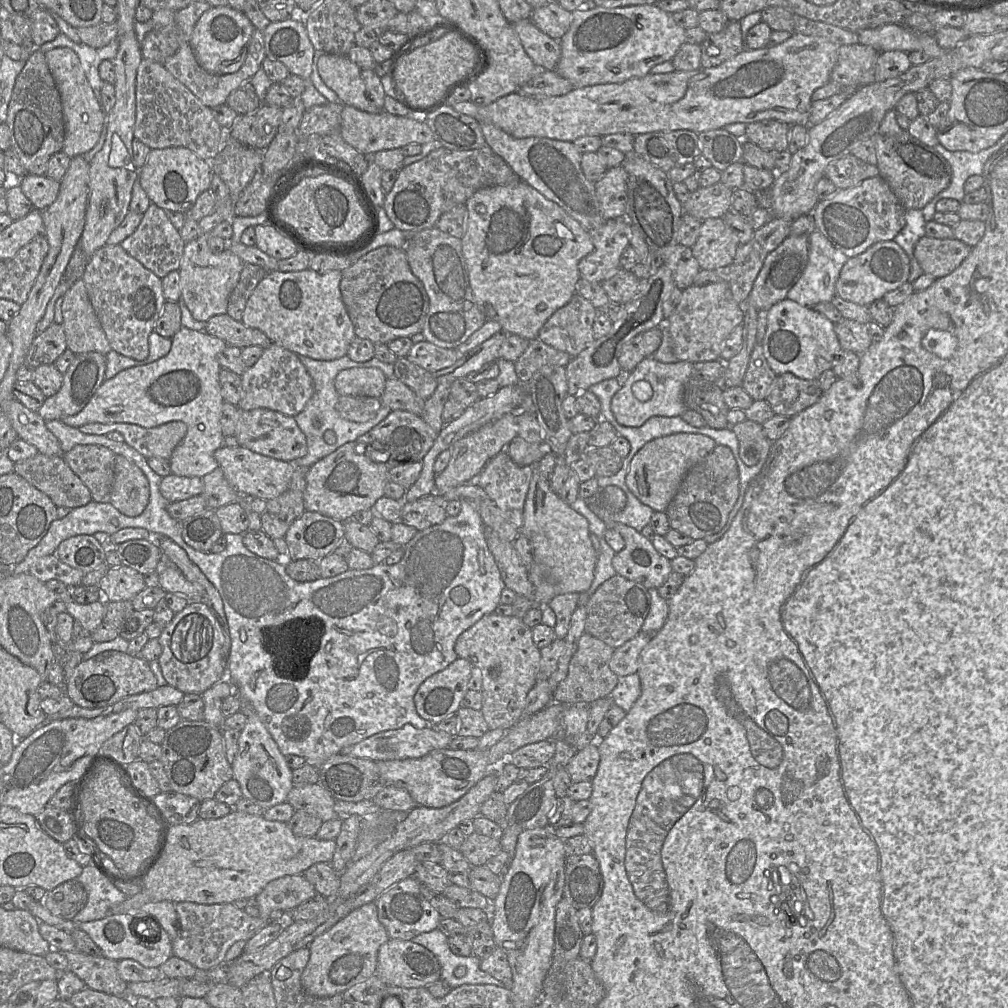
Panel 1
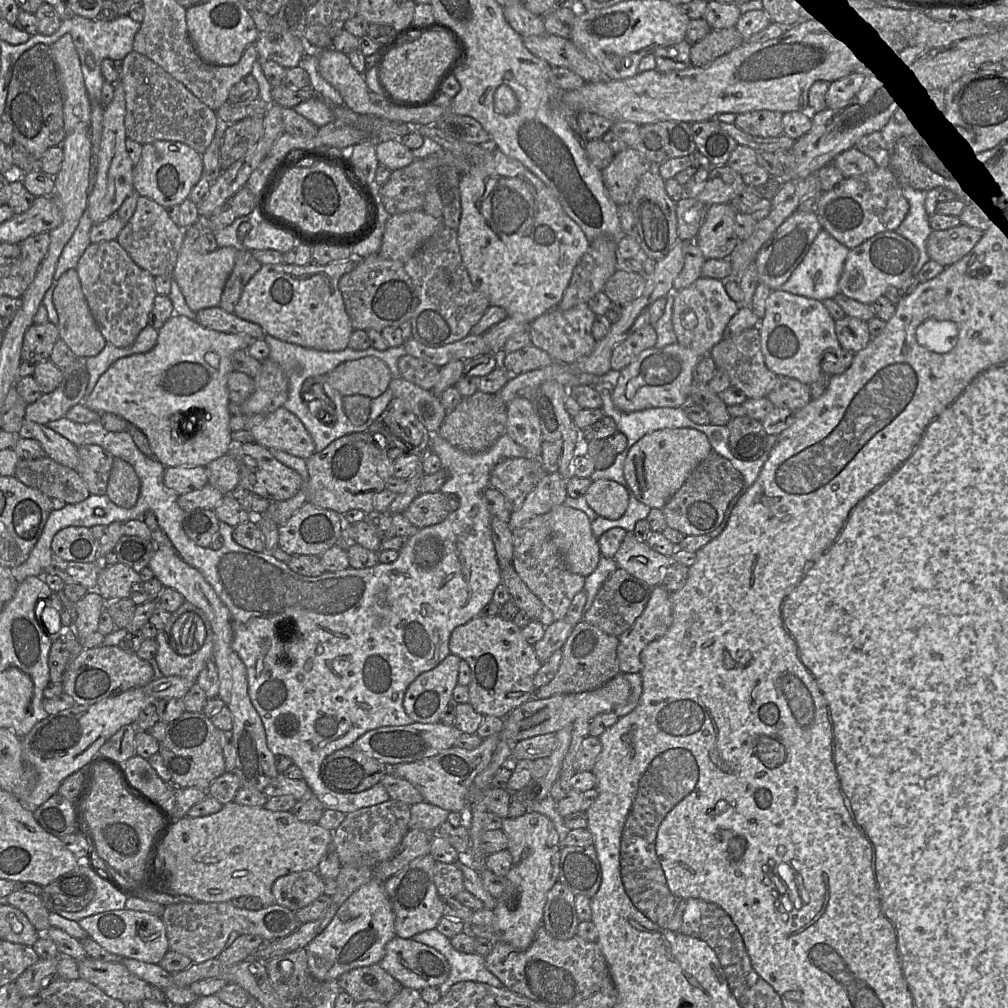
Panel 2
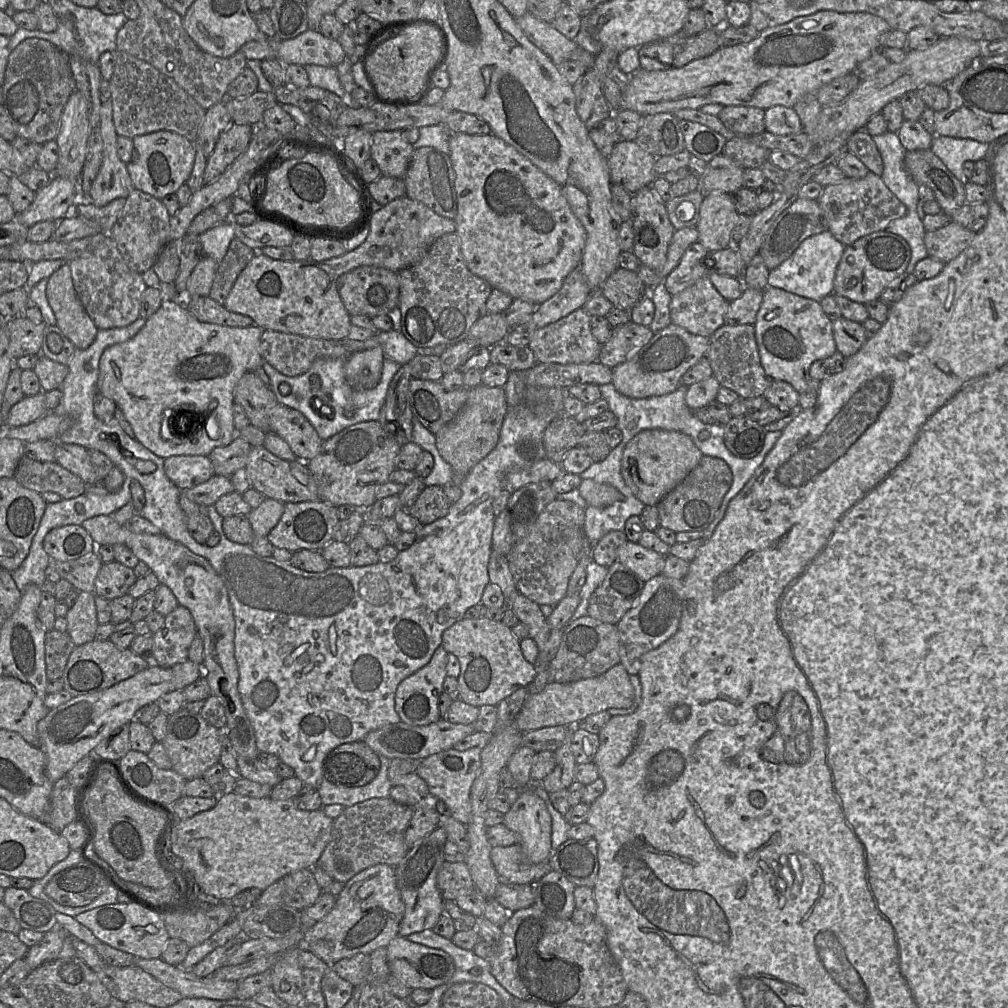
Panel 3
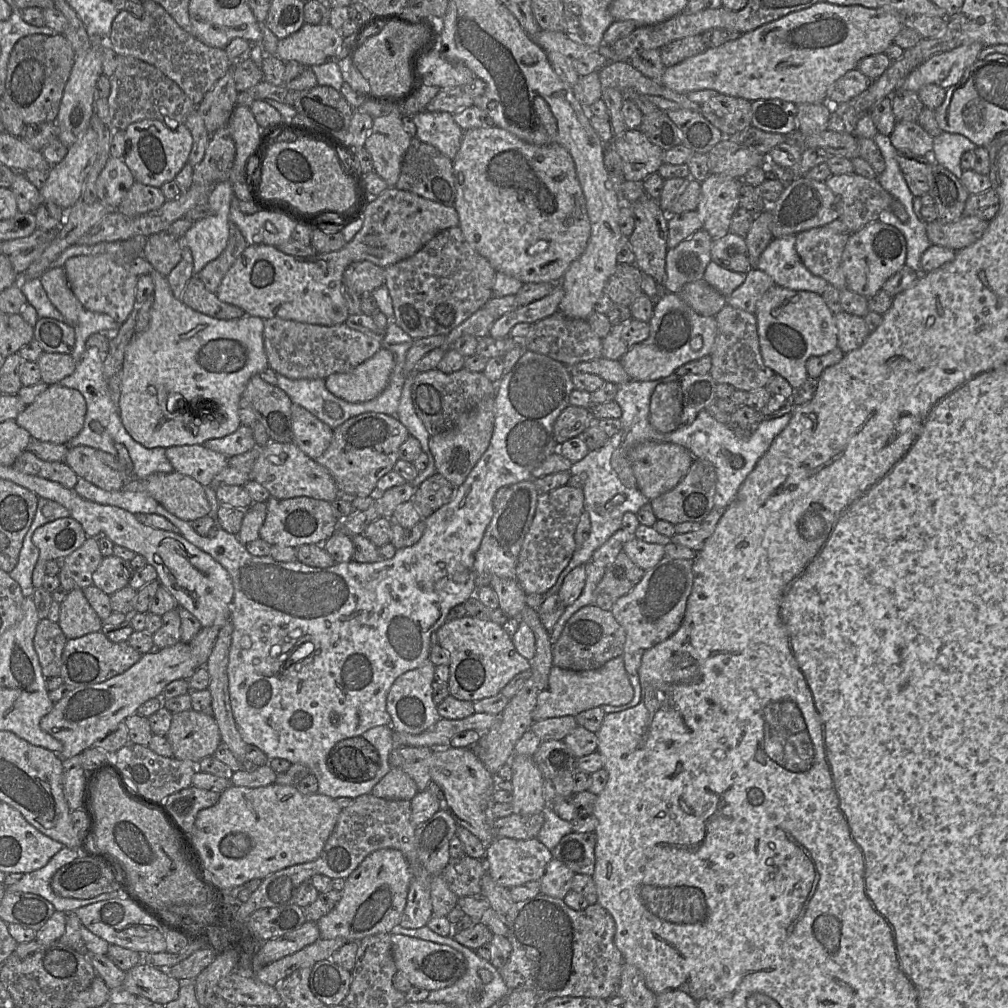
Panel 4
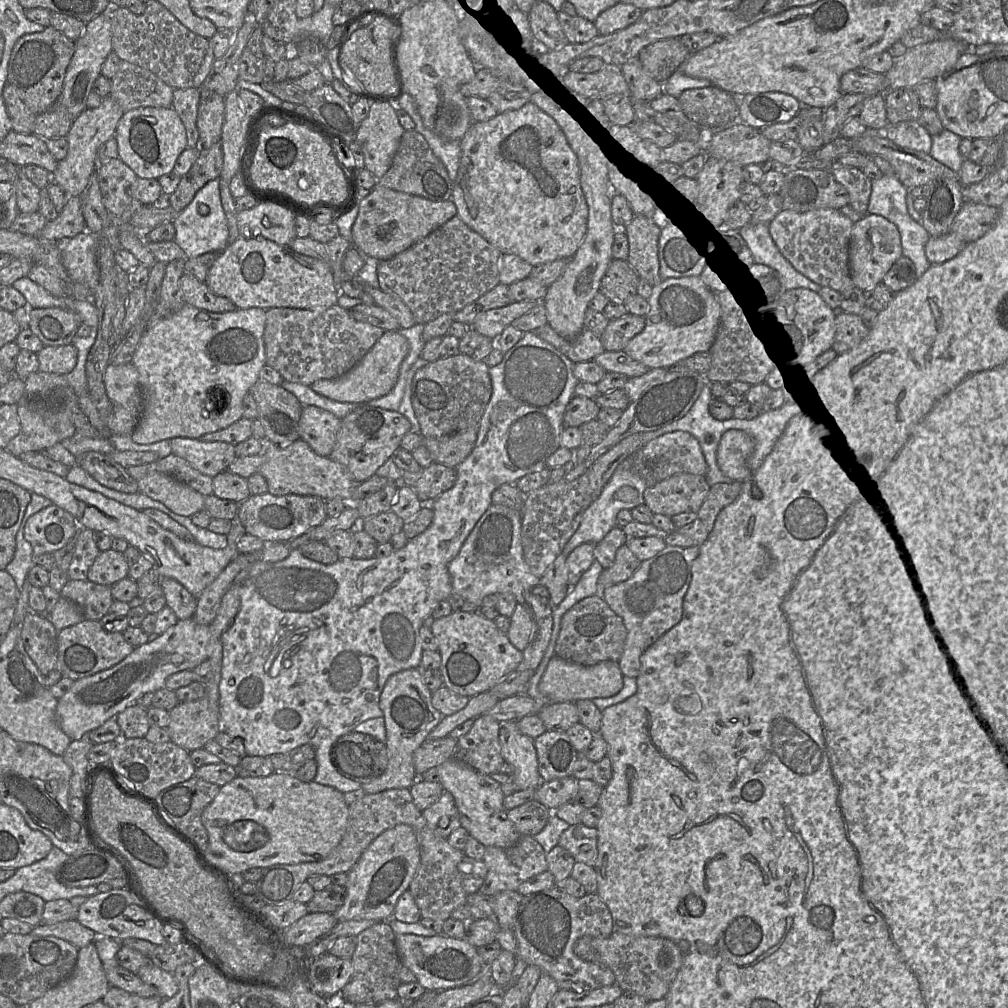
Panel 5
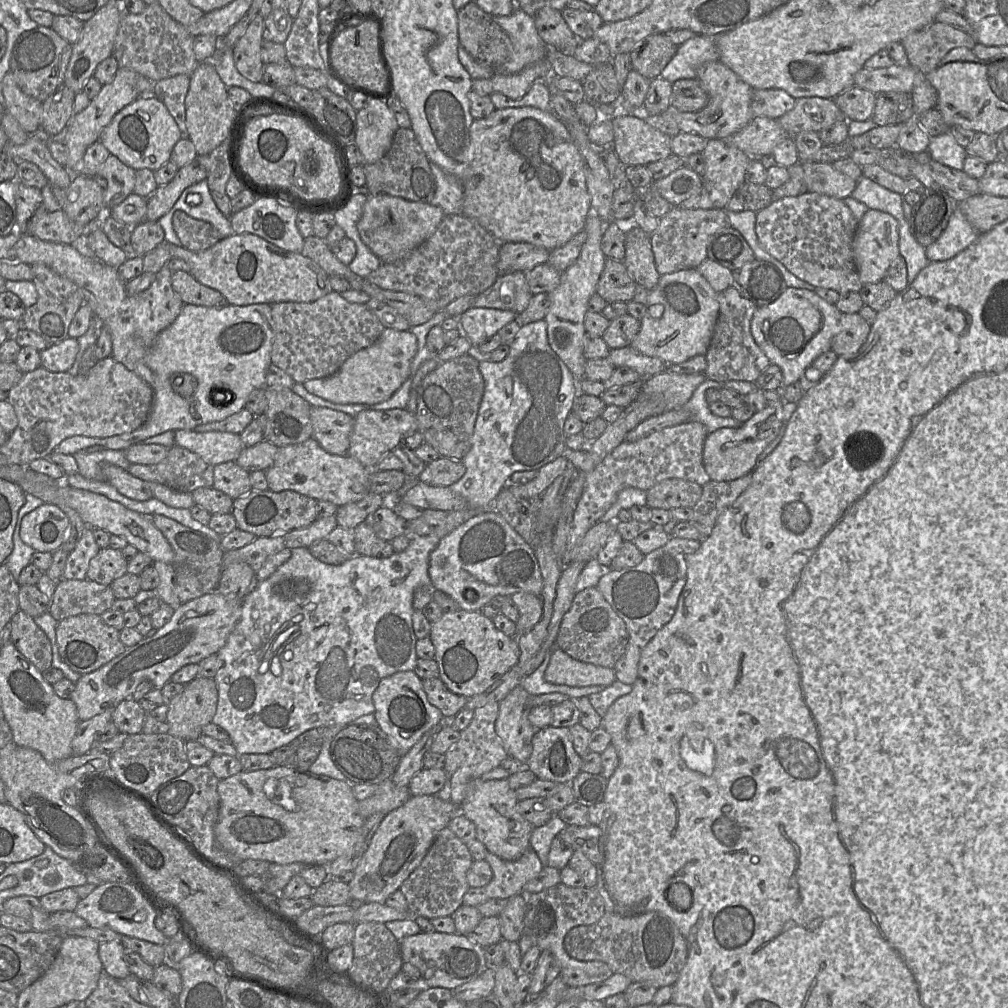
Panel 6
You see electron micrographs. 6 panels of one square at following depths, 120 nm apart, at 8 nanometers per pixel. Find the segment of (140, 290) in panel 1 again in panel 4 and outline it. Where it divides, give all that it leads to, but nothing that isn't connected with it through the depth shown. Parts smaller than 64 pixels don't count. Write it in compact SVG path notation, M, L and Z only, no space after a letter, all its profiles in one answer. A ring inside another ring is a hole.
M107 254L76 256L63 266L69 287L84 309L109 315L122 325L137 308L136 286L138 277L131 274Z

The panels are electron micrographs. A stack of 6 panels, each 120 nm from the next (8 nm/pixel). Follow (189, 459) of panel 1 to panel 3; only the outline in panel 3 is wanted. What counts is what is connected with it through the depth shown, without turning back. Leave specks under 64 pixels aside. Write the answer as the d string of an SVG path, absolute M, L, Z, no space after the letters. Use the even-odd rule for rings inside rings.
M164 300L157 312L146 320L144 327L133 338L105 349L99 361L98 393L112 400L122 410L135 438L155 455L163 459L179 455L209 456L216 447L229 445L237 435L233 416L234 388L245 373L263 367L265 361L260 354L262 333L263 330L257 325L237 328L200 322L185 307L172 300Z

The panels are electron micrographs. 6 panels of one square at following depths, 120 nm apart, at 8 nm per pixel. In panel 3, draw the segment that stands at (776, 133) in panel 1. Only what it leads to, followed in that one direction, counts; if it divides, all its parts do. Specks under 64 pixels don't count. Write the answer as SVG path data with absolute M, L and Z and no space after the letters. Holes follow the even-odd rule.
M724 106L719 120L737 136L753 136L765 132L765 110L747 106Z

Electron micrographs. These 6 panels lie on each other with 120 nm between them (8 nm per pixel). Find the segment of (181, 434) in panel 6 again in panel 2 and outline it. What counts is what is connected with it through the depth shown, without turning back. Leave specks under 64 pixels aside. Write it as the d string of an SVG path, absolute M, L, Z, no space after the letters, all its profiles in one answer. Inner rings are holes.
M204 466L167 467L164 484L177 495L199 490L208 484L207 470Z

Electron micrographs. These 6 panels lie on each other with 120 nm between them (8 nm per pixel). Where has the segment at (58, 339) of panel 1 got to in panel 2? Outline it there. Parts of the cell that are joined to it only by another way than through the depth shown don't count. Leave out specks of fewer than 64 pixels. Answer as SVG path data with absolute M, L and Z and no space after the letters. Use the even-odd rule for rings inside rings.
M33 323L25 332L21 348L21 359L24 362L36 364L49 360L53 347L59 339L57 325Z

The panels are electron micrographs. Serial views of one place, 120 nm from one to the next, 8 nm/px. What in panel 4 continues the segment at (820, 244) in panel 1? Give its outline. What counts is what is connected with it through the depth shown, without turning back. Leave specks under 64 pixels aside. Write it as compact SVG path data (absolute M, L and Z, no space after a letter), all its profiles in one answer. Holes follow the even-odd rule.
M795 236L772 239L756 267L769 275L775 285L790 290L821 295L828 285L823 278L813 275L804 266L795 249Z

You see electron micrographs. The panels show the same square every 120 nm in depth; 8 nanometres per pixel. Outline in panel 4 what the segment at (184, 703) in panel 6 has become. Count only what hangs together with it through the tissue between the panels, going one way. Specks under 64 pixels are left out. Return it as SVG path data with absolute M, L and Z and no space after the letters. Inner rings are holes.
M192 709L173 714L166 737L175 758L194 763L204 757L213 756L222 742L214 717Z

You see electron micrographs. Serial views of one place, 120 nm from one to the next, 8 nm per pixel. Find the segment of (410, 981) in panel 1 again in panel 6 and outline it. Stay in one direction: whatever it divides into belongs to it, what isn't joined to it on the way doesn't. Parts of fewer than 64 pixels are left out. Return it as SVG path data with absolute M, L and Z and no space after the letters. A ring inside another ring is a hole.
M420 932L406 936L399 942L403 963L409 962L416 966L428 987L452 990L475 979L487 968L484 948L472 943L465 935Z

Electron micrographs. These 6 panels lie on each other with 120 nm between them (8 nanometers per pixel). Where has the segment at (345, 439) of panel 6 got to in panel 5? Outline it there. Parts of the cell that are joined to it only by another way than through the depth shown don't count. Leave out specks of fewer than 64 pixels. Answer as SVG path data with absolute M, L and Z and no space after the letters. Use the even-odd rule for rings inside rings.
M303 406L300 420L300 438L320 456L328 457L336 444L341 419L316 406Z

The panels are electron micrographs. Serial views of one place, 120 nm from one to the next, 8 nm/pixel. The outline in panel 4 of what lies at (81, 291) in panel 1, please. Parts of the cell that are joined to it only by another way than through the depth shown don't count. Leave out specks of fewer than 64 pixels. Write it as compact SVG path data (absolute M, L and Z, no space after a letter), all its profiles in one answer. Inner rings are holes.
M64 268L47 269L39 279L50 302L65 317L67 324L74 327L84 307L71 291Z

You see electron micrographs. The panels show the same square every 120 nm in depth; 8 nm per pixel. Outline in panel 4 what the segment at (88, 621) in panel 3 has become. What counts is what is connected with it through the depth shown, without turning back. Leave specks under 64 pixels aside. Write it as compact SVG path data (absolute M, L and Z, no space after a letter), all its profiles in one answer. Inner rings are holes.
M80 588L69 592L60 603L58 625L68 640L100 631L101 623Z

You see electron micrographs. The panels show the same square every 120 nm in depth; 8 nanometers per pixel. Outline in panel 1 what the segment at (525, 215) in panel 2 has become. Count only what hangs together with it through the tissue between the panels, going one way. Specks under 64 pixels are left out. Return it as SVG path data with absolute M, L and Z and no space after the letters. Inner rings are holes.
M522 180L480 189L466 201L465 206L467 222L461 246L475 302L485 318L498 322L504 333L529 341L537 339L549 317L576 293L580 280L579 261L594 248L589 231Z

